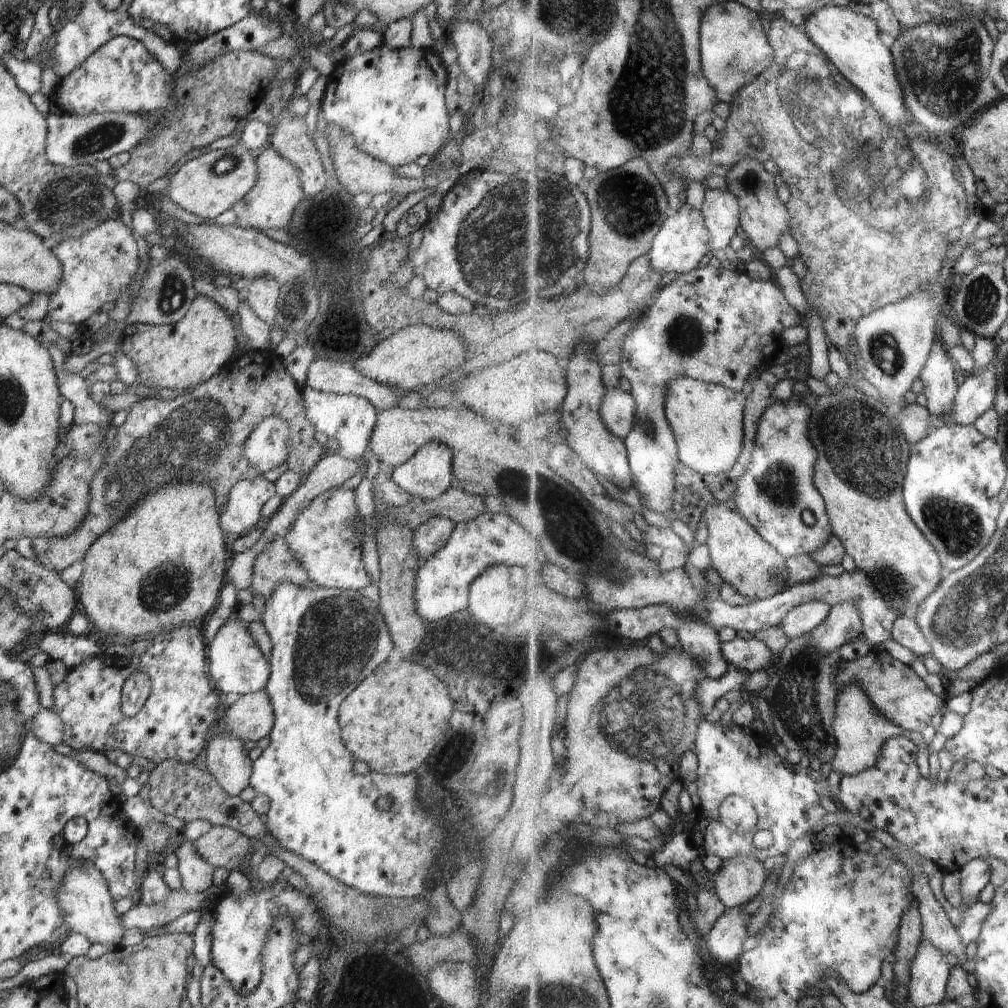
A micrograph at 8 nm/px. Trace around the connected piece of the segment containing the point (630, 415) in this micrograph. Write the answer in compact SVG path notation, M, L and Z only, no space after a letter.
M608 387L605 402L602 402L601 416L609 430L625 440L634 428L634 414L636 400L633 394L620 387Z

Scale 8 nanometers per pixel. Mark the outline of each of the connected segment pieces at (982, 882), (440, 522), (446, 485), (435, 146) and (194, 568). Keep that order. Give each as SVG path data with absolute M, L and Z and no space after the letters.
M977 859L968 864L959 872L962 887L964 908L980 901L982 892L992 882L992 866L988 860Z
M433 517L418 526L414 534L414 550L416 550L416 560L426 560L432 558L434 552L441 550L450 539L454 531L454 522L448 518Z
M428 442L407 462L393 470L394 483L416 502L427 503L456 484L452 474L452 450L440 442Z
M381 44L336 63L334 71L328 76L321 100L321 124L338 126L342 132L354 138L354 148L389 166L402 167L418 162L422 156L439 152L448 138L450 116L444 95L448 80L449 74L440 53L434 49L421 50L410 46L404 50L390 50Z
M170 482L166 486L160 486L158 490L146 494L142 500L136 502L136 506L130 510L126 518L120 520L112 530L106 530L104 534L98 536L98 540L90 546L84 560L84 572L80 578L80 586L76 589L78 600L84 607L88 622L92 623L97 632L109 636L117 636L119 639L126 639L133 642L149 636L158 635L164 630L176 628L176 626L191 625L196 620L201 619L214 610L215 604L218 604L221 590L226 583L226 554L229 544L226 541L226 535L220 528L219 514L216 507L216 498L214 492L210 490L210 484L198 484L198 482Z

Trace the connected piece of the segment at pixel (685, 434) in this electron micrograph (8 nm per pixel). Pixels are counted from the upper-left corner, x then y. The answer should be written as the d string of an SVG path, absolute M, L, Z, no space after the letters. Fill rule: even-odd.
M680 377L670 384L666 414L677 436L679 460L704 474L728 474L745 453L745 411L749 399L742 390Z

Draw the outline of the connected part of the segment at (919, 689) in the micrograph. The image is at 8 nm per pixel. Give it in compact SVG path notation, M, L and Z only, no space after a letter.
M873 648L865 657L852 662L843 660L839 681L842 686L860 683L885 717L911 731L922 732L926 726L932 724L932 718L945 709L945 699L934 694L930 686L916 674L914 668L895 659L886 650Z

